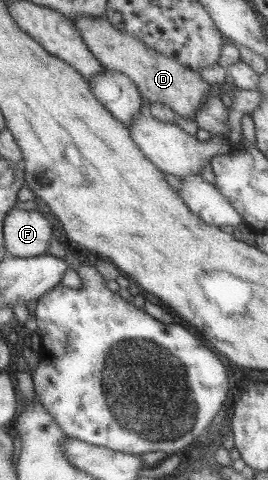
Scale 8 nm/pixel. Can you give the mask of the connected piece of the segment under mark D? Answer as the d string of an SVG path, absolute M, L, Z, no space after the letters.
M78 17L73 19L75 27L95 59L104 69L126 75L139 90L141 97L150 103L162 103L170 107L179 117L193 120L195 112L208 98L209 84L195 72L183 67L173 58L146 48L136 37L125 35L111 27L104 17Z

